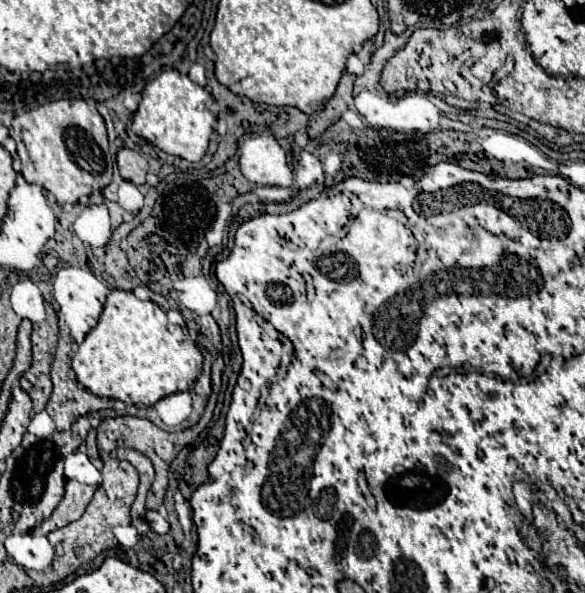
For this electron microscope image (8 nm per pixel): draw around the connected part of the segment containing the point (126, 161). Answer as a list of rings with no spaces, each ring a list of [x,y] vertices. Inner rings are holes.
[[[121,148],[117,152],[117,166],[119,166],[121,178],[125,178],[125,180],[129,180],[129,182],[133,182],[137,186],[145,184],[149,164],[139,152],[129,150],[129,148]]]

